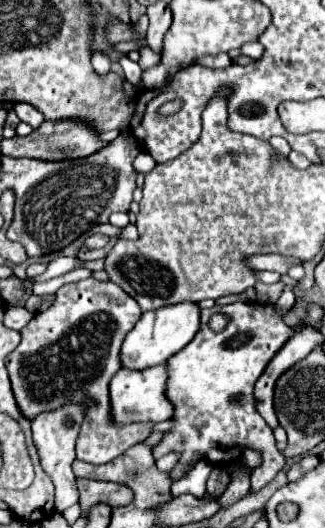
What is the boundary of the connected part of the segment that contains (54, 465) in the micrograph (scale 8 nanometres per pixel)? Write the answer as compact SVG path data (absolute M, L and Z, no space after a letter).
M63 404L51 412L41 412L33 420L33 440L39 450L41 466L49 474L49 478L55 484L55 510L63 512L65 508L79 502L79 492L75 486L75 474L71 470L71 464L75 460L75 440L83 422L83 416L87 414L87 406L83 404Z

